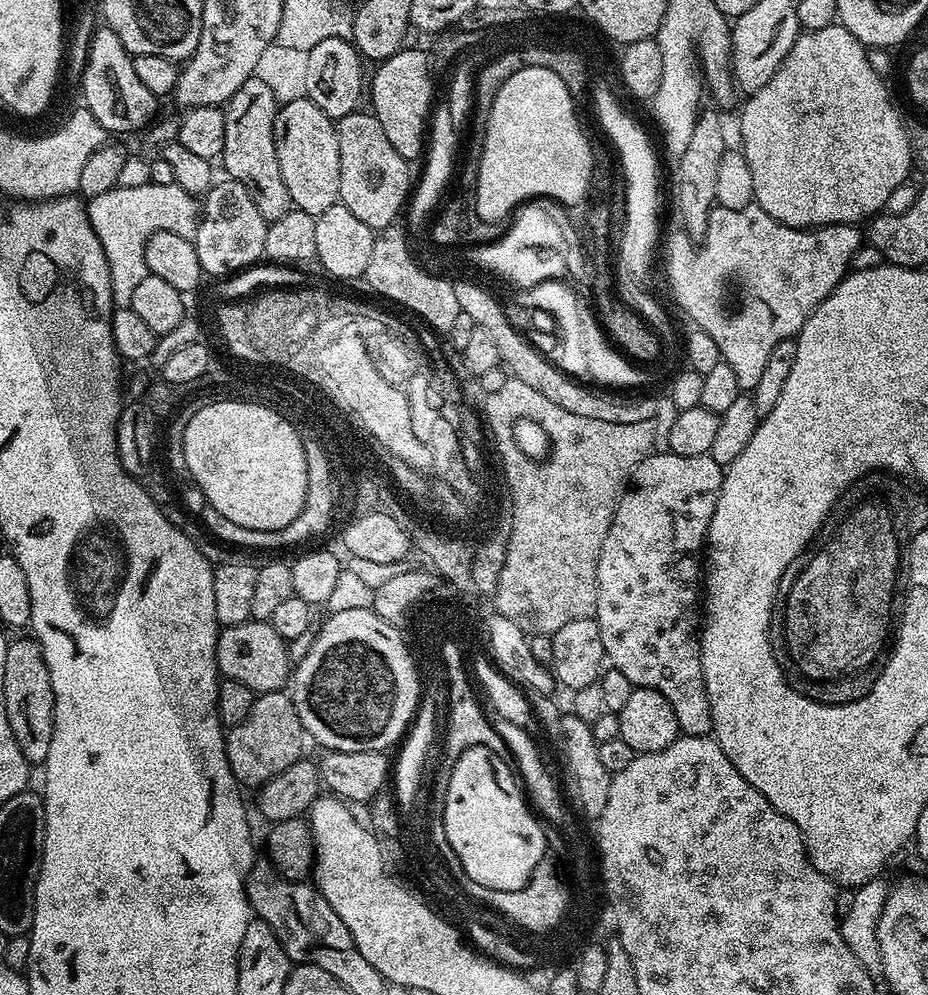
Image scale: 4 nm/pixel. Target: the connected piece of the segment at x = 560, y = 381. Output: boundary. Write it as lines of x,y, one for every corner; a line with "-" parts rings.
498,322
494,334
490,334
494,346
498,346
500,364
506,369
507,375
518,382
526,382
538,394
550,398
562,406
562,410
570,410
570,414
582,414
582,418
598,418
601,422
646,422
656,420
656,404
648,396
636,396
631,400
628,394
612,394
616,396
603,396
600,392
591,392
587,383
581,382
568,373
563,372
556,364
549,362
534,345
524,337
523,332
512,323

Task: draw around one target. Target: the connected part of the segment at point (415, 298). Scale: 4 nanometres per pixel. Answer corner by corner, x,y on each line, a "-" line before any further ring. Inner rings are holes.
400,226
383,229
376,236
374,246
370,250
370,262
366,266
363,279
380,296
417,312
432,328
437,328
445,334
455,329
462,313
458,306
458,298
452,289
453,281
443,280
440,276
431,276
423,272
418,265
412,261
412,252
408,249
408,240

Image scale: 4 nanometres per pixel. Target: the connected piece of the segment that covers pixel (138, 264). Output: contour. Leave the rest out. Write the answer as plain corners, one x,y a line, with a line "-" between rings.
149,182
134,187
117,186
111,188
106,194
95,197
94,204
88,208
88,217
98,240
102,244
103,253
106,254
107,266
110,272
112,300
117,307
129,307
133,298
134,289
149,275
145,260
145,244
153,234
168,232
195,241
197,226
200,224
200,204
193,193
186,191
180,184
164,184

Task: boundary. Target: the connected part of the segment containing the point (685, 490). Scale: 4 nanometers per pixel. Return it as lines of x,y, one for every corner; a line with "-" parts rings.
660,451
639,464
626,491
616,502
616,513
598,558
598,602
594,618
602,630
604,655
611,667
622,670
637,688
658,690
658,694
674,706
683,735
706,736
712,732
712,711
706,694
698,635
698,605
702,600
700,551
706,548
708,527
722,490
724,468
709,455
686,458
682,454

